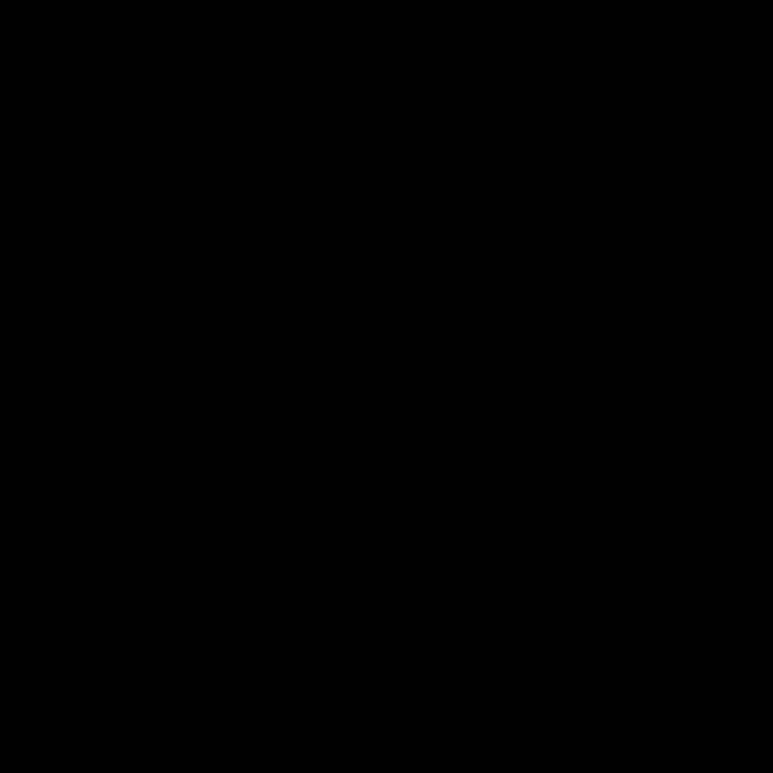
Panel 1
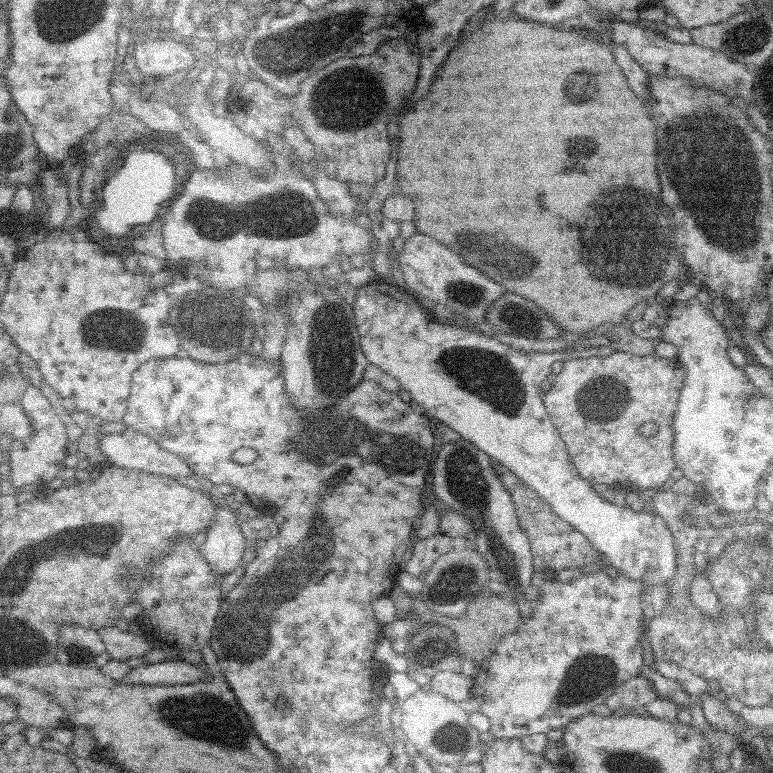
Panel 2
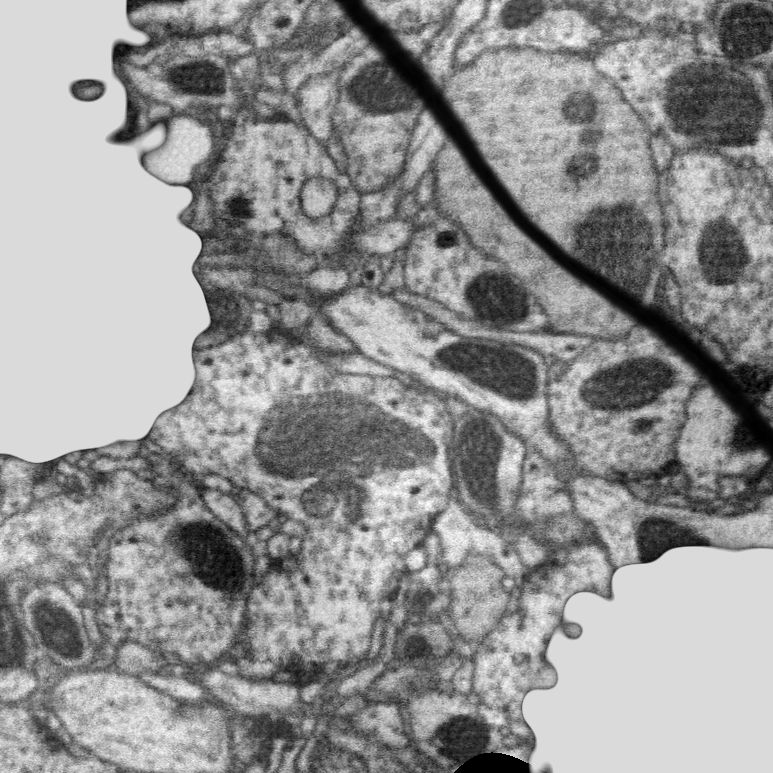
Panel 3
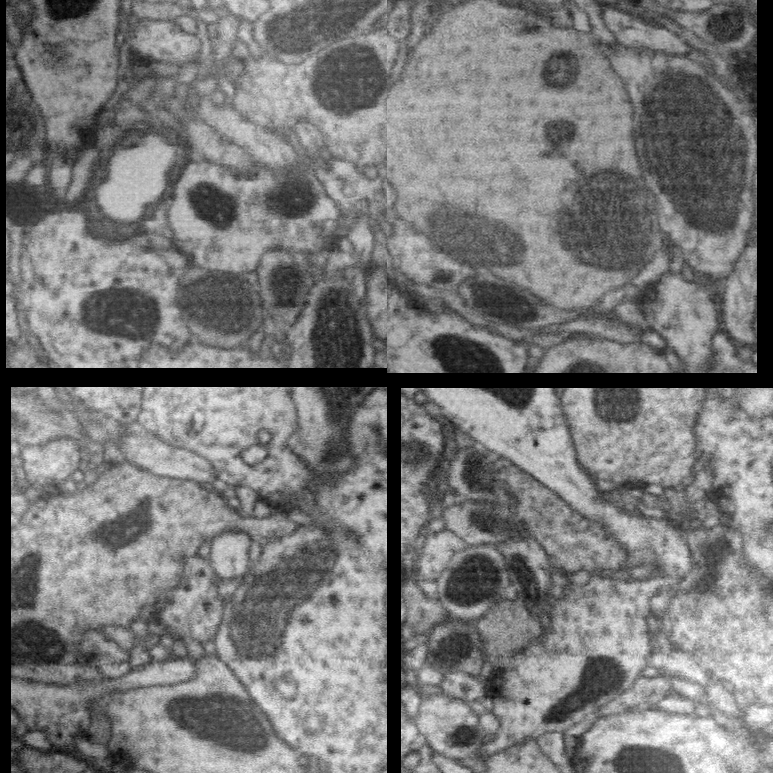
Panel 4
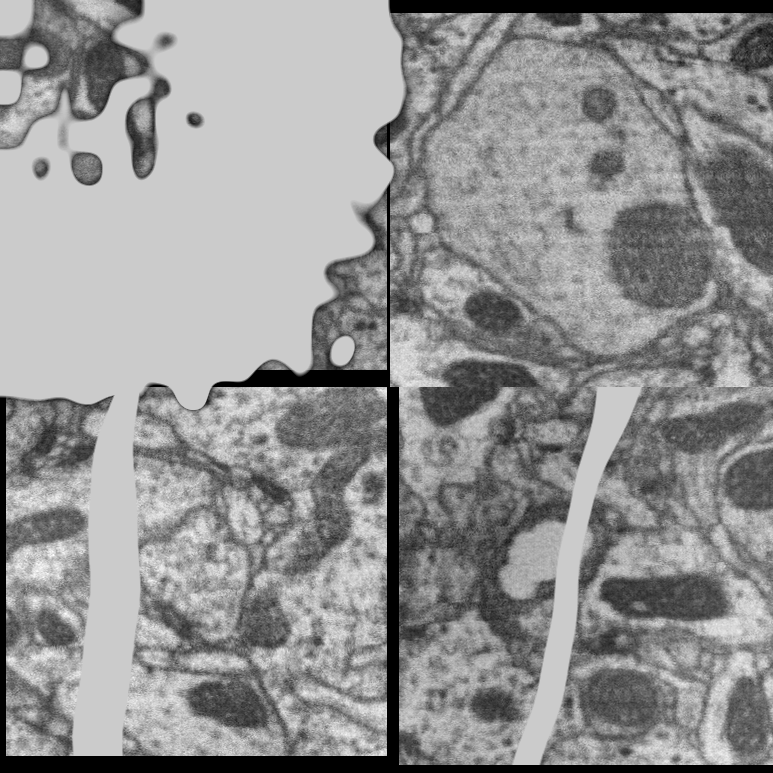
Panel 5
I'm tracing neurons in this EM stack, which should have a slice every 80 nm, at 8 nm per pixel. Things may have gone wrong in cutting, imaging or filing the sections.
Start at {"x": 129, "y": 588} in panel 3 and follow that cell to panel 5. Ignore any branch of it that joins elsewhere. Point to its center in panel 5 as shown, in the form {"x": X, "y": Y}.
{"x": 198, "y": 581}

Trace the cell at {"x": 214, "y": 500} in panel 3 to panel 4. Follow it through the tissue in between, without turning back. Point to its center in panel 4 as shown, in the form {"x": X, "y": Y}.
{"x": 230, "y": 554}

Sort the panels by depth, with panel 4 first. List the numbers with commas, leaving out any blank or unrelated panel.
4, 2, 5, 3

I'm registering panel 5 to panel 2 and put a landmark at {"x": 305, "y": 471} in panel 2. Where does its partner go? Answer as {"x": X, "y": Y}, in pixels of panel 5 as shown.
{"x": 316, "y": 454}

